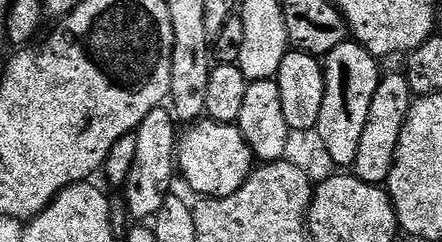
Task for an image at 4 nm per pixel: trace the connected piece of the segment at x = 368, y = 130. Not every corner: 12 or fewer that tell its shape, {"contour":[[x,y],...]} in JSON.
{"contour":[[382,74],[352,165],[388,184],[414,98],[404,74]]}

